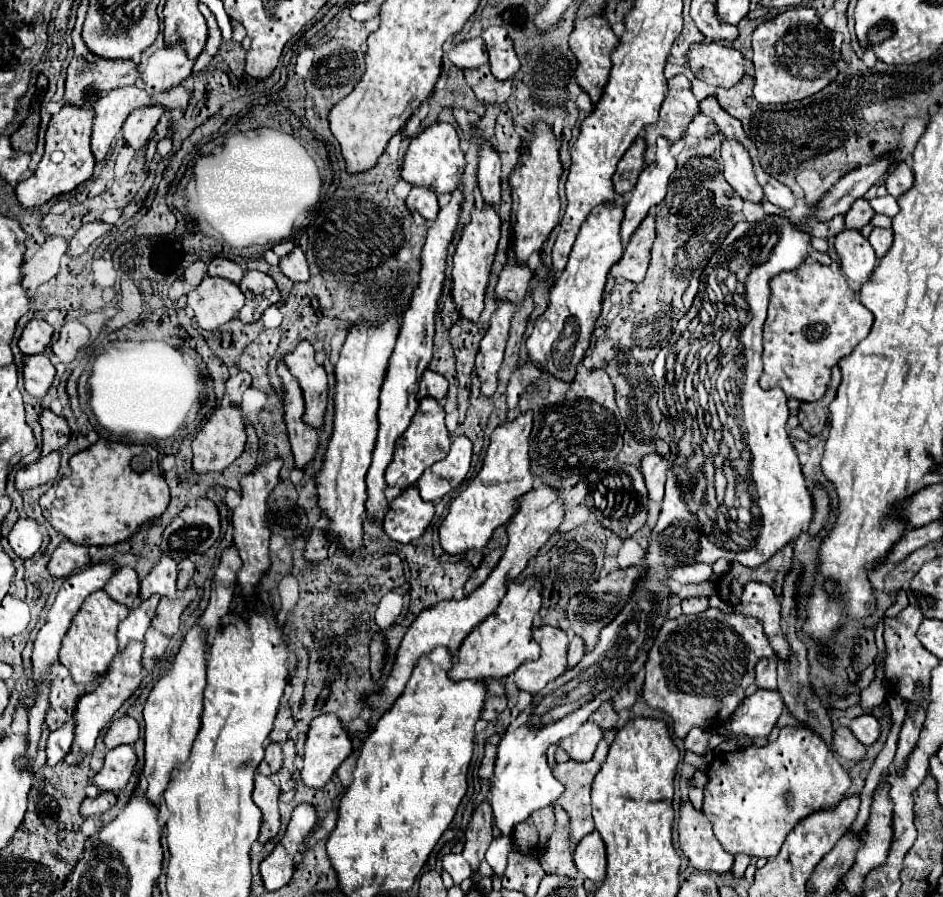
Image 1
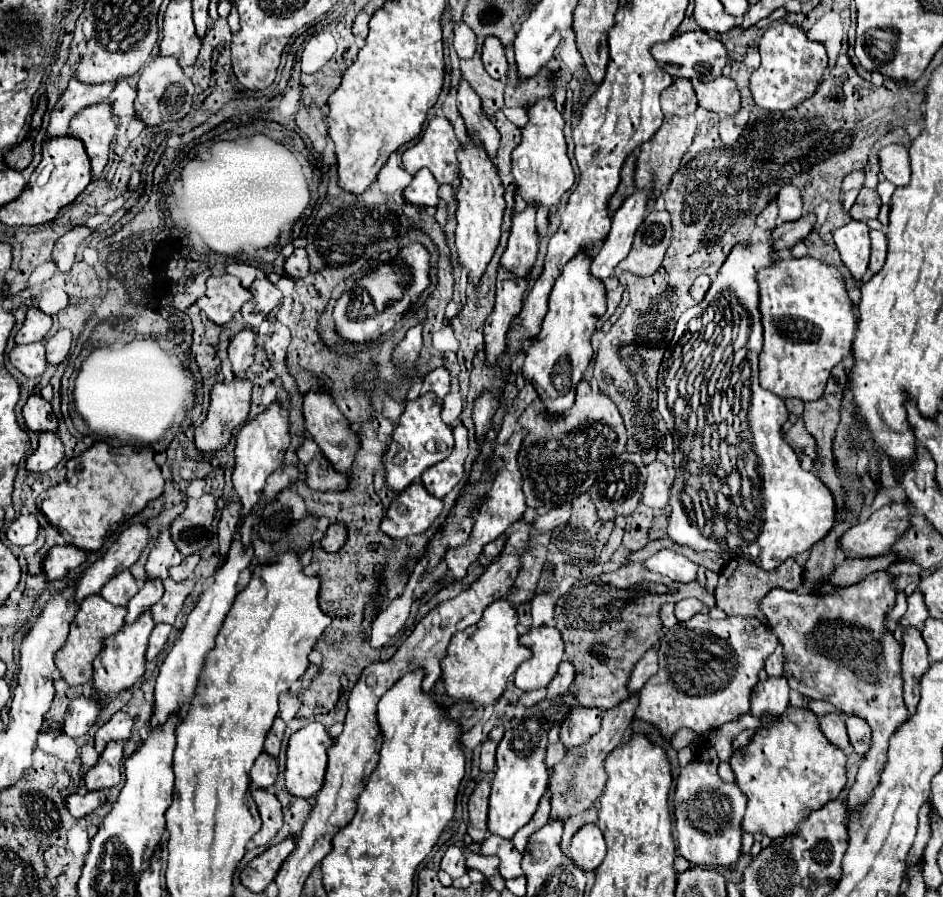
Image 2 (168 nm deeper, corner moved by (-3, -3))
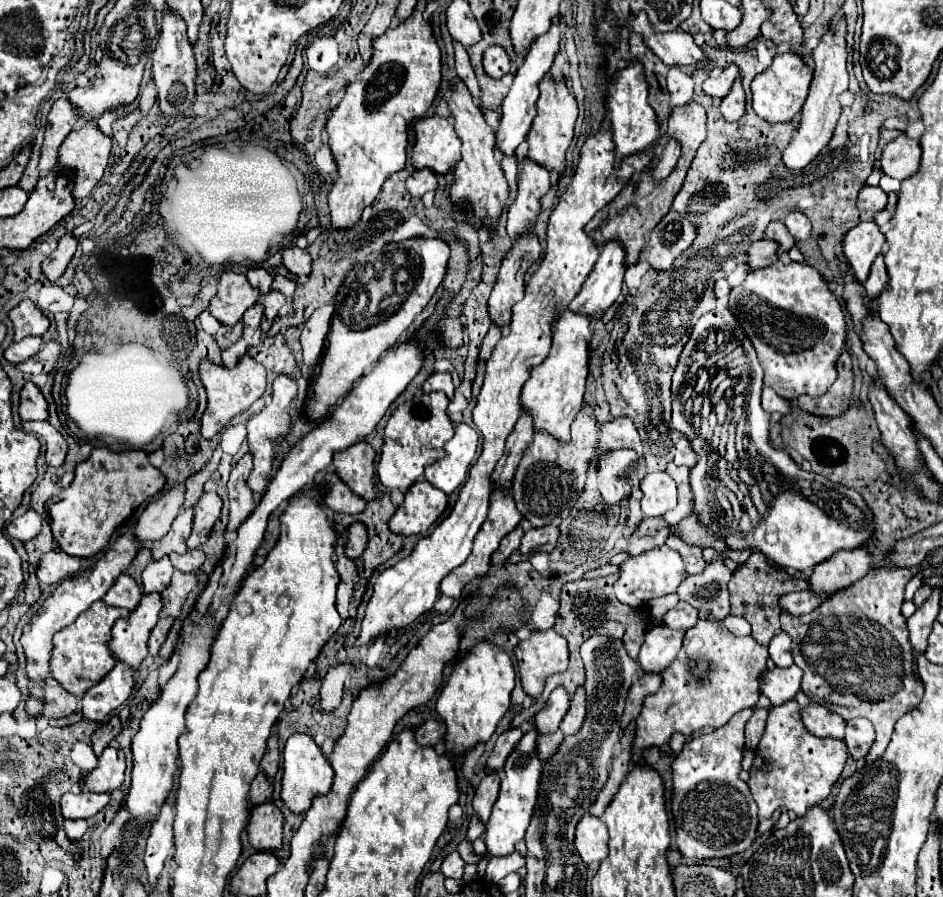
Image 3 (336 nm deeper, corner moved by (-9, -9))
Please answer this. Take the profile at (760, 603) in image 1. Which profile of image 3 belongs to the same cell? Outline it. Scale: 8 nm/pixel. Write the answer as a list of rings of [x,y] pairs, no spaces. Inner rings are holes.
[[[906,567],[870,569],[866,577],[838,591],[834,597],[824,601],[812,613],[794,617],[788,611],[784,611],[780,615],[782,631],[786,631],[792,637],[794,663],[804,671],[802,691],[808,697],[816,699],[818,703],[840,705],[828,709],[842,715],[844,719],[866,717],[872,721],[876,729],[876,741],[874,741],[874,753],[866,755],[866,765],[884,757],[894,731],[894,723],[908,711],[916,709],[924,693],[922,683],[916,677],[912,677],[912,649],[908,641],[908,627],[906,627],[906,619],[900,613],[900,607],[904,603],[904,587],[910,579],[912,579],[912,571]]]

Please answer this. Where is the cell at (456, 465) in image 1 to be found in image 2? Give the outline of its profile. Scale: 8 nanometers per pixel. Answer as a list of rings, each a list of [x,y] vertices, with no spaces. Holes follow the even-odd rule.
[[[464,425],[454,427],[454,441],[452,453],[442,463],[436,463],[422,473],[424,487],[440,499],[452,491],[464,473],[464,461],[468,457],[468,431]]]

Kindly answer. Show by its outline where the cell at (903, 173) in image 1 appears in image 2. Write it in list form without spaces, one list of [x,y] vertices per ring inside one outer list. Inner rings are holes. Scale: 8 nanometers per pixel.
[[[886,145],[880,151],[880,171],[898,187],[910,183],[910,155],[904,145]]]

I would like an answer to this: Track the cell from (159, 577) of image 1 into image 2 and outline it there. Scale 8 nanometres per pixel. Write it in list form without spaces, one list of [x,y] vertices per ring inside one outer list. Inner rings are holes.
[[[162,531],[158,535],[158,539],[154,541],[154,547],[150,549],[150,555],[148,555],[148,561],[146,561],[146,573],[150,577],[166,579],[168,567],[180,565],[180,563],[182,563],[182,555],[174,547],[174,541],[170,539],[170,531]]]

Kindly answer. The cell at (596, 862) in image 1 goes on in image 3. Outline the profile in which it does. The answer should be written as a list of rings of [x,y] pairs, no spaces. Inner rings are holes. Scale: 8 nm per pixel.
[[[584,815],[576,825],[576,849],[586,865],[608,857],[608,829],[602,819]]]

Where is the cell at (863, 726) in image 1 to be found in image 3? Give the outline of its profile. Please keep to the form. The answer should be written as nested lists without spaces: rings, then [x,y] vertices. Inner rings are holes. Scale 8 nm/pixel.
[[[850,719],[846,723],[844,741],[848,745],[848,753],[854,759],[866,757],[866,753],[874,745],[874,727],[872,727],[872,723],[868,719]]]

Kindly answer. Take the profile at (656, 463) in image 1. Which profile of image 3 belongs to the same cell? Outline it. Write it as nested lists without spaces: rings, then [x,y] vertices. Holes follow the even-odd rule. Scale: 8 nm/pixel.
[[[648,473],[640,489],[644,493],[642,511],[646,517],[662,517],[676,507],[676,483],[668,473]]]

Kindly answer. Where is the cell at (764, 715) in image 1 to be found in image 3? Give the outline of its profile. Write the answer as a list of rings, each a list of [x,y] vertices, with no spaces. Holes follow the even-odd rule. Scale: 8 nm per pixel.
[[[796,665],[790,669],[774,669],[766,671],[760,677],[760,691],[770,699],[772,705],[782,705],[794,699],[794,695],[800,691],[800,679],[802,673]]]

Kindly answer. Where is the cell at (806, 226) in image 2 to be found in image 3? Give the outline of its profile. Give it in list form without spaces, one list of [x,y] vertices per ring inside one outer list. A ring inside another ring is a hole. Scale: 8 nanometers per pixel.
[[[760,239],[760,241],[756,241],[756,243],[748,249],[748,255],[750,255],[748,265],[750,265],[752,269],[768,267],[768,265],[772,265],[772,263],[778,259],[778,251],[780,251],[778,241]]]

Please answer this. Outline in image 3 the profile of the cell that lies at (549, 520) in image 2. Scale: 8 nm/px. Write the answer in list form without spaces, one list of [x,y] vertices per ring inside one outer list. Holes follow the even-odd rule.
[[[544,525],[544,527],[534,527],[530,531],[524,533],[522,537],[522,545],[520,545],[520,553],[530,555],[534,551],[538,551],[540,547],[544,547],[546,553],[550,553],[556,547],[556,539],[558,539],[560,531],[556,525]]]

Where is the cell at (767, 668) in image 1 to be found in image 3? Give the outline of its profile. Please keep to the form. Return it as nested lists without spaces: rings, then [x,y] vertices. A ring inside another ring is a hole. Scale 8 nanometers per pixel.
[[[782,631],[780,635],[776,635],[770,645],[768,645],[768,651],[770,651],[770,659],[776,663],[776,667],[780,669],[788,669],[794,665],[792,661],[792,653],[790,653],[790,643],[792,639]]]

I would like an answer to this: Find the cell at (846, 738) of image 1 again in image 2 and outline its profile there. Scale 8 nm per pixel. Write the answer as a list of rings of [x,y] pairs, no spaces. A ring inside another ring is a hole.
[[[826,713],[826,715],[820,715],[818,721],[820,721],[820,731],[828,737],[828,741],[840,749],[846,749],[850,741],[844,727],[844,719],[840,717],[842,717],[840,713]]]

